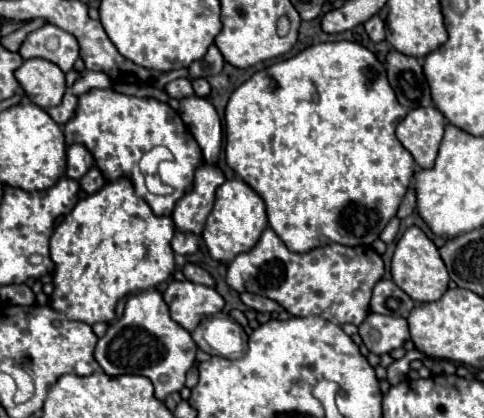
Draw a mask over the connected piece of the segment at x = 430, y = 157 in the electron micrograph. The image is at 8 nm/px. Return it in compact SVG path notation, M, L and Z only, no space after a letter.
M435 106L415 108L415 110L411 110L411 112L397 124L397 138L399 138L399 142L413 154L415 162L417 162L421 168L431 168L431 166L433 166L433 160L435 160L435 156L437 156L437 146L441 144L443 130L445 130L445 116L443 116Z

